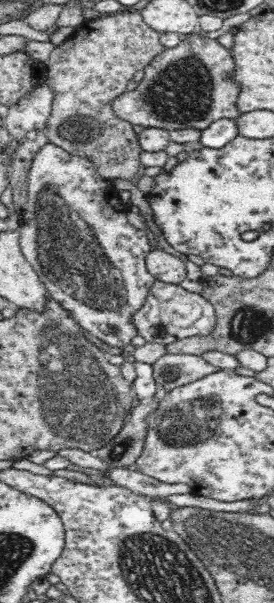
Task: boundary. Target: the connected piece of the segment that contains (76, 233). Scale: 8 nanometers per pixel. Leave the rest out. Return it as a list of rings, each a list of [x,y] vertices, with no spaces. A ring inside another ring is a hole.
[[[50,142],[45,144],[32,159],[27,184],[28,197],[24,209],[22,209],[22,224],[20,224],[18,229],[20,234],[19,246],[22,250],[22,254],[24,254],[24,258],[32,265],[32,268],[39,276],[40,282],[44,283],[50,300],[60,304],[82,329],[88,331],[88,333],[100,339],[102,342],[105,342],[107,346],[110,346],[114,351],[120,352],[126,348],[126,346],[129,346],[134,336],[138,336],[139,332],[133,322],[133,316],[142,309],[142,306],[146,303],[146,297],[152,285],[157,281],[157,278],[148,272],[144,264],[146,256],[155,247],[148,232],[145,229],[139,231],[128,223],[127,206],[120,200],[112,182],[107,181],[100,176],[100,173],[96,172],[95,165],[92,164],[92,161],[80,155],[73,155],[71,152]]]

